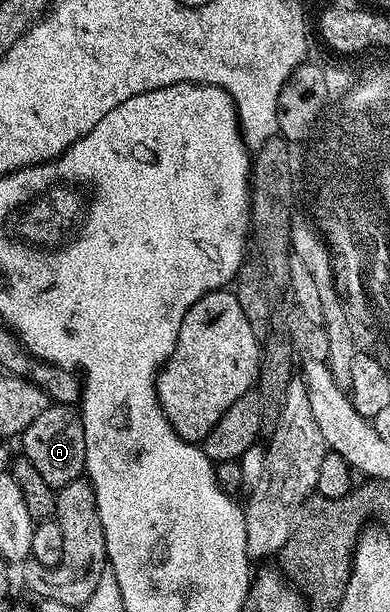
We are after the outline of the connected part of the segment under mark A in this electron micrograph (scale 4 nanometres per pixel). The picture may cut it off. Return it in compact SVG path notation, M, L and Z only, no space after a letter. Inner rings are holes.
M49 403L42 411L42 415L38 415L34 423L24 428L22 440L24 440L22 455L30 459L30 463L34 463L35 469L41 473L42 479L46 479L52 490L60 490L72 480L82 477L85 451L84 428L79 412L73 406Z

